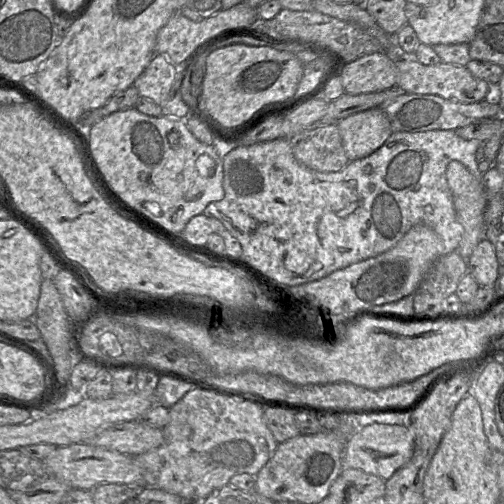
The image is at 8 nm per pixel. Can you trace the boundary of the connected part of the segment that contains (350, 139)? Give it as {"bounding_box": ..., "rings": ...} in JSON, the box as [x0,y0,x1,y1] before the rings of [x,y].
{"bounding_box":[337,107,392,161],"rings":[[[379,107],[352,114],[337,126],[349,161],[371,155],[392,134],[390,121]]]}

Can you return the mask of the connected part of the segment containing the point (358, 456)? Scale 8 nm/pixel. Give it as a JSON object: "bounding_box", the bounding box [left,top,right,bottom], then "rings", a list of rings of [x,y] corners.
{"bounding_box":[342,422,414,481],"rings":[[[372,422],[360,427],[347,439],[342,455],[342,465],[360,469],[386,481],[411,459],[413,453],[414,435],[408,425]]]}

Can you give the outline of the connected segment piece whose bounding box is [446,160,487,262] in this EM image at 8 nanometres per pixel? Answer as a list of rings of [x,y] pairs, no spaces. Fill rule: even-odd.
[[[459,161],[449,162],[446,178],[457,219],[464,228],[463,237],[456,251],[468,262],[472,252],[484,238],[487,192],[482,184],[482,178],[477,179]]]

